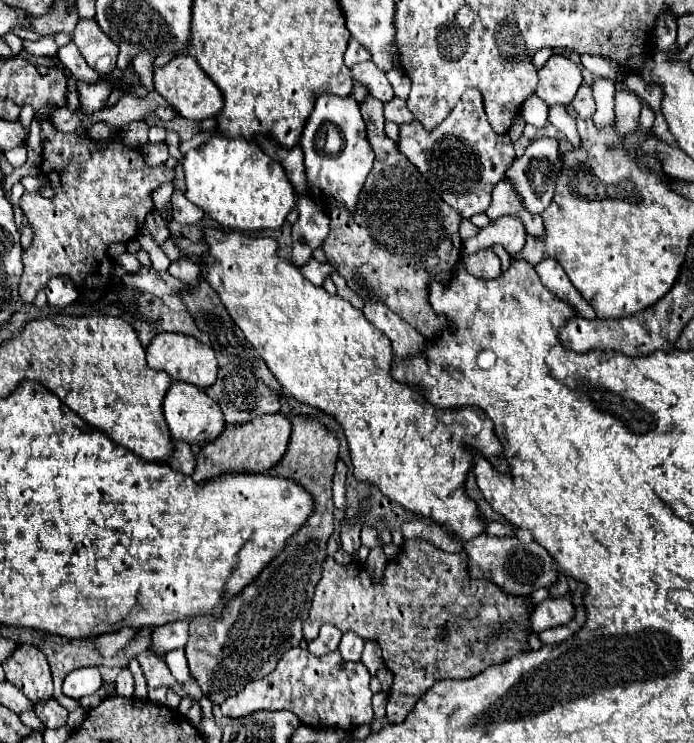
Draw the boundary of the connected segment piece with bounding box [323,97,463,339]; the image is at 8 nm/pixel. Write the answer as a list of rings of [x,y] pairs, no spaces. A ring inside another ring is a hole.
[[[367,97],[361,103],[361,115],[367,123],[367,137],[375,151],[375,165],[373,171],[361,191],[357,211],[355,215],[347,215],[347,211],[331,209],[331,231],[323,243],[323,251],[327,255],[327,261],[331,265],[337,265],[337,273],[345,277],[347,285],[361,295],[363,299],[375,299],[383,301],[391,311],[401,315],[411,327],[415,327],[423,337],[435,339],[445,327],[447,319],[443,315],[437,315],[429,303],[429,285],[431,283],[451,283],[453,269],[461,263],[461,237],[459,237],[459,223],[463,217],[459,211],[449,207],[429,185],[429,181],[419,173],[415,165],[411,165],[409,159],[401,155],[397,145],[385,135],[383,131],[383,103]],[[359,273],[363,277],[363,285],[355,283],[353,275]]]

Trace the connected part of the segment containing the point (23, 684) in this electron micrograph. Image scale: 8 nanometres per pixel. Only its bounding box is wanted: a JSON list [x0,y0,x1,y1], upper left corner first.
[3,645,53,703]

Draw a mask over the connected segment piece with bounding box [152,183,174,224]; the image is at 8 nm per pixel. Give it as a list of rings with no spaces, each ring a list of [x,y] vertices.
[[[164,183],[152,194],[152,200],[156,208],[159,209],[161,216],[163,217],[166,224],[167,221],[167,207],[171,208],[171,196],[174,191],[173,183]]]

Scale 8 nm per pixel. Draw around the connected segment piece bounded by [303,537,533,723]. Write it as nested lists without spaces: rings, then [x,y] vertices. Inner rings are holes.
[[[405,539],[397,557],[387,561],[383,579],[375,583],[367,569],[361,563],[339,565],[333,557],[327,557],[321,565],[321,581],[315,587],[313,603],[309,609],[309,617],[303,625],[305,641],[313,641],[321,629],[321,625],[331,623],[341,633],[349,629],[365,641],[377,641],[383,649],[383,661],[387,669],[393,673],[393,687],[387,703],[387,719],[389,723],[403,723],[409,711],[415,707],[419,697],[439,679],[469,679],[491,665],[507,663],[511,657],[531,651],[529,635],[531,635],[531,613],[533,605],[529,597],[509,595],[501,587],[485,579],[473,579],[467,573],[467,555],[447,553],[435,547],[427,539]],[[423,641],[431,641],[429,647],[423,649]]]

